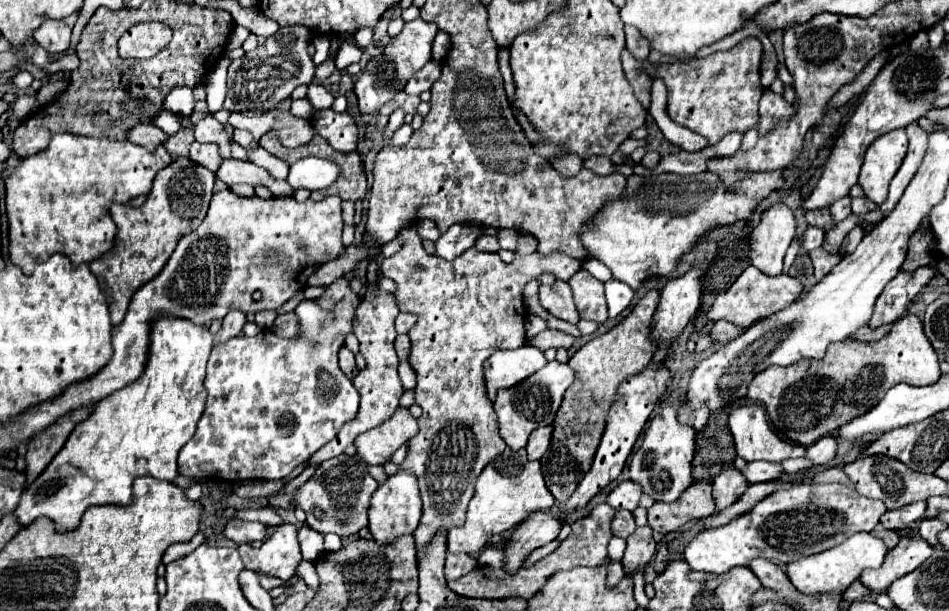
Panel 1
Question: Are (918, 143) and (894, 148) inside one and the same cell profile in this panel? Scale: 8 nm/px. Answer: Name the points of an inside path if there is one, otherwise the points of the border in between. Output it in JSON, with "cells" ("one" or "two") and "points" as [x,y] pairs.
{"cells":"two","points":[[877,205],[882,205],[887,200],[892,178],[898,172],[906,157],[909,148],[909,138],[905,128]]}

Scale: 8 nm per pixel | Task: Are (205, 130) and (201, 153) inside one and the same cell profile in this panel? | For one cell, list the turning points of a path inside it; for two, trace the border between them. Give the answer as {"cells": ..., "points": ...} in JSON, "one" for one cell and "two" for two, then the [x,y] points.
{"cells":"two","points":[[196,141],[204,144],[216,143],[219,146],[220,156],[223,159]]}

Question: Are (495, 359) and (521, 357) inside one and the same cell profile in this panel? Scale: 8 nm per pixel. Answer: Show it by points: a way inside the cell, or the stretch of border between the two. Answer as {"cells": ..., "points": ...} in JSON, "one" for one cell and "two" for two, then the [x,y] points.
{"cells":"one","points":[[508,359]]}

